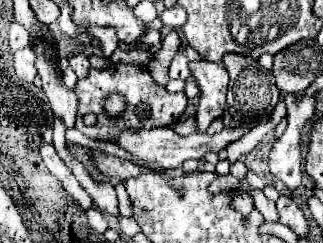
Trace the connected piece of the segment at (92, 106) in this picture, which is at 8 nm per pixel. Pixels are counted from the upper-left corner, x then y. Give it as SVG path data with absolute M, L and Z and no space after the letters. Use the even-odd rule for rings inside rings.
M111 64L109 68L105 70L93 70L89 72L87 78L81 78L77 80L77 86L75 86L75 92L79 96L79 112L77 112L77 124L75 128L81 130L85 136L89 136L91 140L115 140L117 138L117 132L121 128L133 128L133 130L139 130L139 128L161 128L161 126L171 126L175 124L185 108L187 108L187 96L185 92L179 92L179 94L173 94L169 92L167 88L159 86L149 70L145 66L133 66L133 64ZM109 92L121 92L127 100L127 110L121 118L109 118L103 110L103 100L107 98ZM93 112L97 116L97 122L93 126L85 126L83 124L83 116Z

